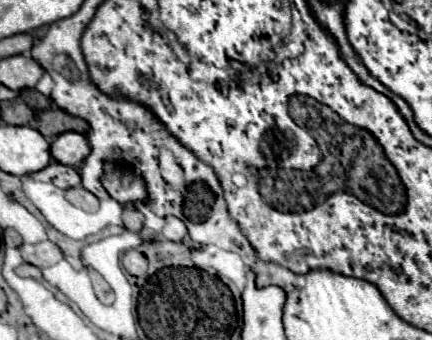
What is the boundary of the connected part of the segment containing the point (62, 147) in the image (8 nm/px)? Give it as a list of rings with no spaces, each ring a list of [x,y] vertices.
[[[63,132],[51,142],[51,156],[67,166],[79,168],[83,160],[89,156],[91,146],[85,138],[85,134],[79,132]]]

